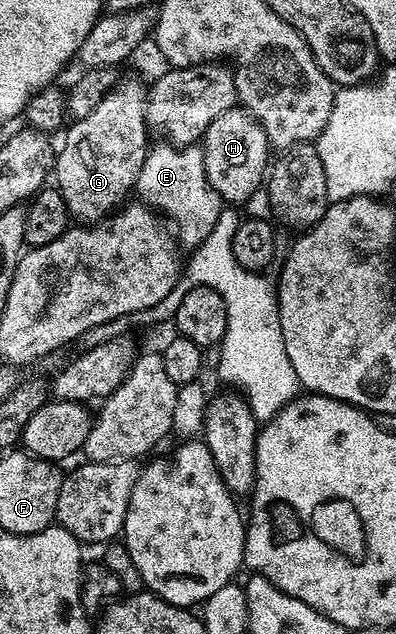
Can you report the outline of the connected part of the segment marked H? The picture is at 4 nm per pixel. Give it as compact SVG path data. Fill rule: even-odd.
M235 107L220 111L220 115L216 115L212 123L208 123L200 144L205 174L223 202L230 205L244 203L257 190L261 190L268 171L268 162L271 160L272 146L264 135L262 124L247 109Z

